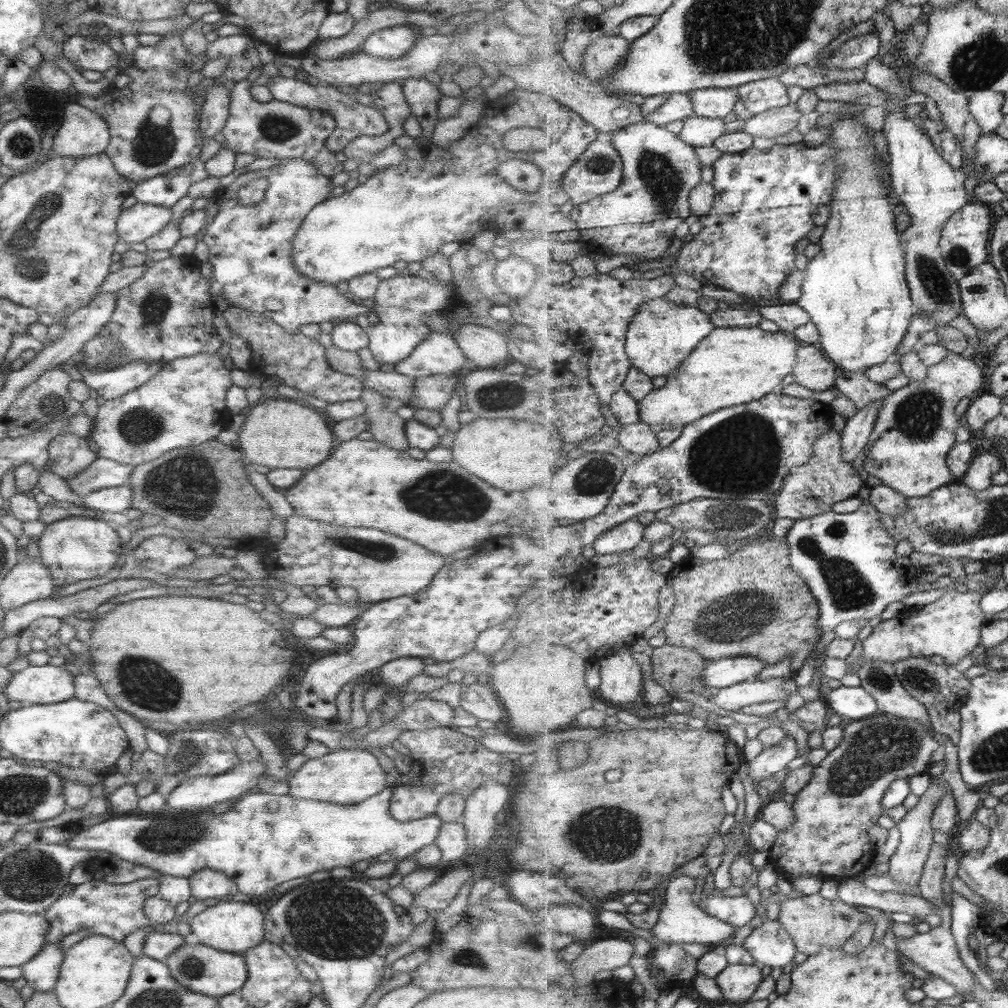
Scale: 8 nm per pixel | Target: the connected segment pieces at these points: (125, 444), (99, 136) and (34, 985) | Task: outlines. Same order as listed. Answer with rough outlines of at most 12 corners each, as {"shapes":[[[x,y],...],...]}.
{"shapes":[[[218,352],[98,406],[96,458],[134,466],[215,439]],[[69,103],[50,145],[52,155],[104,152],[107,125]],[[45,942],[20,966],[33,992],[52,991],[62,958],[58,942]]]}

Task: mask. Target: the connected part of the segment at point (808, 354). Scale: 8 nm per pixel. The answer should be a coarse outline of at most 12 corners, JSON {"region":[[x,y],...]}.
{"region":[[819,345],[799,347],[799,385],[835,388],[839,369]]}

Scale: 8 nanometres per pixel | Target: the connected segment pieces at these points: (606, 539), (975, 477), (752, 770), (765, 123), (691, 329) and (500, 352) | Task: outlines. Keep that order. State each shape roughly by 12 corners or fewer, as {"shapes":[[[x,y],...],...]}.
{"shapes":[[[637,518],[602,534],[598,555],[624,554],[643,542],[647,526]],[[997,452],[973,459],[962,482],[977,491],[994,485],[1004,462]],[[786,735],[747,763],[751,781],[773,777],[799,756]],[[798,103],[747,119],[743,131],[773,140],[793,130]],[[664,297],[628,327],[631,365],[668,376],[717,328]],[[473,320],[450,334],[476,369],[507,356],[505,335]]]}

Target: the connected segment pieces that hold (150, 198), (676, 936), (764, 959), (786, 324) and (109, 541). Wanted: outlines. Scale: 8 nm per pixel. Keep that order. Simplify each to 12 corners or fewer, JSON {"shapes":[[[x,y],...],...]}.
{"shapes":[[[192,160],[137,182],[137,203],[170,208],[191,183],[208,177]],[[697,877],[668,883],[649,928],[667,944],[723,944],[736,926],[693,903]],[[763,919],[742,945],[757,963],[793,964],[795,939],[778,919]],[[797,304],[759,305],[761,316],[785,333],[812,321]],[[99,518],[46,524],[39,558],[59,587],[102,577],[122,542]]]}

